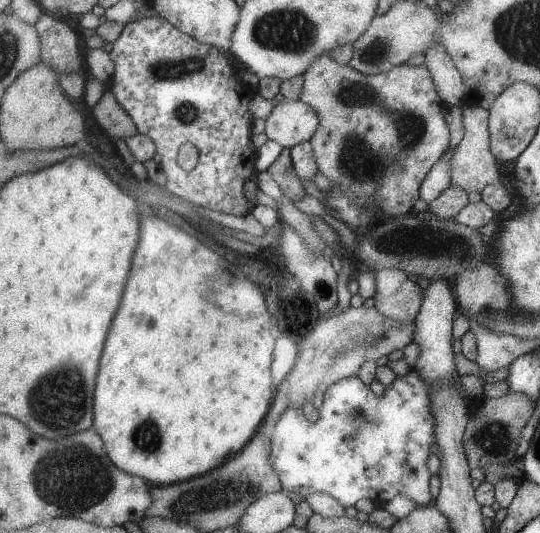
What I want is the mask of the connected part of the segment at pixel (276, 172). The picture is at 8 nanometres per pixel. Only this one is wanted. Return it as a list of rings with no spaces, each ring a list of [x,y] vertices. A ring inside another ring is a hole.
[[[284,148],[282,155],[269,167],[268,173],[292,201],[306,195],[302,178],[293,164],[292,148]]]

